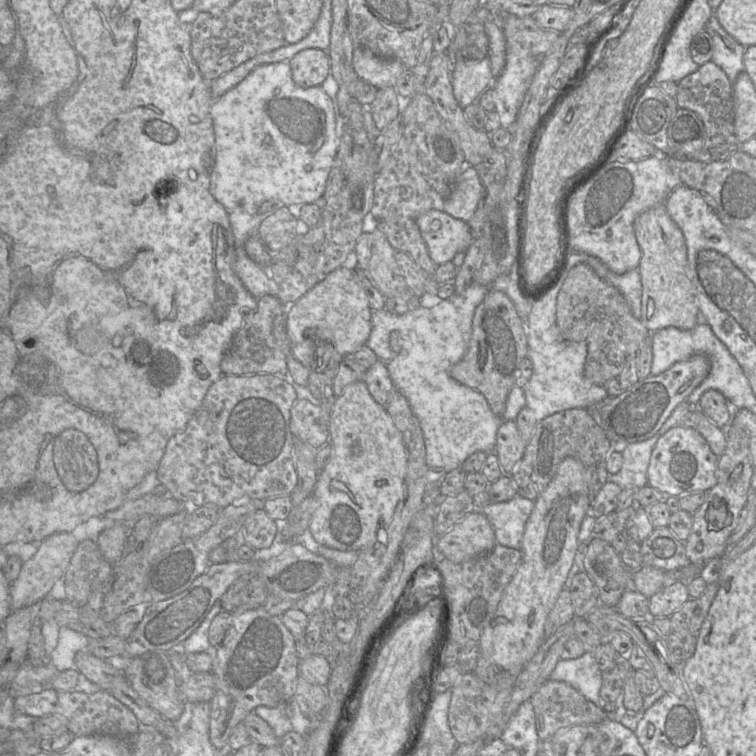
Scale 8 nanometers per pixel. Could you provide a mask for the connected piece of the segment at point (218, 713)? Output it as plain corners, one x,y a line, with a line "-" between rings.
241,606
232,614
232,626
221,645
217,646
213,659
212,673
217,679
215,696
210,701
210,741
219,750
226,749
228,740
235,728
243,724
245,717
259,706
270,708
286,706
294,696
299,677
299,658
296,653
296,640
284,625
281,617
269,614
263,607
248,610

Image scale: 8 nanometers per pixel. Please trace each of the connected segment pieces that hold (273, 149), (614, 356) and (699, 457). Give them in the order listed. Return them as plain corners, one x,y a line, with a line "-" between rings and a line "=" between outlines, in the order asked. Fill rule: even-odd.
283,61
278,63
263,64
256,67
238,85
227,91
218,99
215,99
215,101
211,105
210,114
213,121
215,133
215,163
210,173
210,192
212,196
224,207
228,214
234,236
235,272
245,288
255,298
259,298
263,295
271,295
276,297
278,293
278,287
276,283
269,275
267,269
262,268
247,256
245,251
245,242
249,237
258,235
259,225
261,221
263,221
266,217
264,215
259,216
258,209
265,201
280,200
285,205
311,204
322,202
328,176
334,165
337,150
339,147
334,102
321,86
303,88
296,85
292,79
292,72
289,63
=
585,263
577,264
567,273
566,279
558,293
556,310
556,324
562,338
572,342
583,341
587,344
588,352
584,365
584,376
594,384
606,385
612,378
617,378
624,369
628,358
631,355
638,354
642,344
652,334
640,319
634,317
621,292
602,280
=
673,427
654,446
647,470
648,485
670,496
708,491
717,483
718,459
697,429

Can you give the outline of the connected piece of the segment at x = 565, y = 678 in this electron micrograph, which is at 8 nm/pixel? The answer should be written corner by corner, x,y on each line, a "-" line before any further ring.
591,652
577,659
560,659
549,679
568,683
600,708
606,704
600,697
602,670

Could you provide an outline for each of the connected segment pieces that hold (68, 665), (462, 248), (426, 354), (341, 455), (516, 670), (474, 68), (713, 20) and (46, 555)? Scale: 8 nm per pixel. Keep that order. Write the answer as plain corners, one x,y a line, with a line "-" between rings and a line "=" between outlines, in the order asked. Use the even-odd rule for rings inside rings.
60,627
58,643
51,653
51,663
59,670
78,670
75,656
80,650
87,650
89,637
68,627
=
431,209
416,219
428,254
436,265
450,262
459,252
466,252
473,235
466,221
443,210
=
514,265
509,273
500,275
488,287
472,282
463,293
454,293
451,297
442,299
440,303
432,308
420,306
416,310
403,315
397,315
387,309
372,310
371,312
371,332
366,345
375,352
379,360
386,362
395,388
405,396
419,422
426,450
428,490
430,486
438,486
447,473
461,467
462,463
473,453
485,452
490,454
494,452
496,435
500,424
503,421
515,421
520,410
526,406
523,388
514,385
507,396
502,416
497,416
492,412
487,400
480,392
458,383
450,376
451,368
463,358
468,349
475,310
484,300
489,290
505,293
513,302
523,322
527,320
531,302
527,301
518,289
-
394,330
400,333
402,340
399,353
395,353
390,346
390,333
=
363,379
348,385
342,394
335,398
330,413
329,433
329,443
332,446
332,456
330,462
320,472
316,482
313,494
317,499
317,508
310,522
309,531
320,545
341,551
359,552
361,550
367,549
368,547
372,547
376,542
378,535
384,531
392,521
396,506
403,493
403,484
408,462
406,446
402,433
394,425
393,420
388,414
386,408
378,404
373,399
=
571,456
566,457
558,466
555,476
546,489
534,501
534,508
526,522
520,548
521,562
505,588
496,612
479,639
482,655
500,667
503,672
515,676
515,680
546,639
545,623
573,565
579,545
578,533
582,520
588,513
589,505
588,473
580,460
=
456,54
451,82
455,99
462,108
478,103
480,95
487,88
494,89
489,55
480,62
476,62
466,60
461,54
=
714,14
708,20
705,30
714,42
711,61
725,72
733,84
738,75
744,71
743,55
746,47
723,29
=
59,532
46,537
37,552
23,562
18,577
10,583
11,609
16,610
40,603
48,596
54,583
64,576
79,543
71,532

